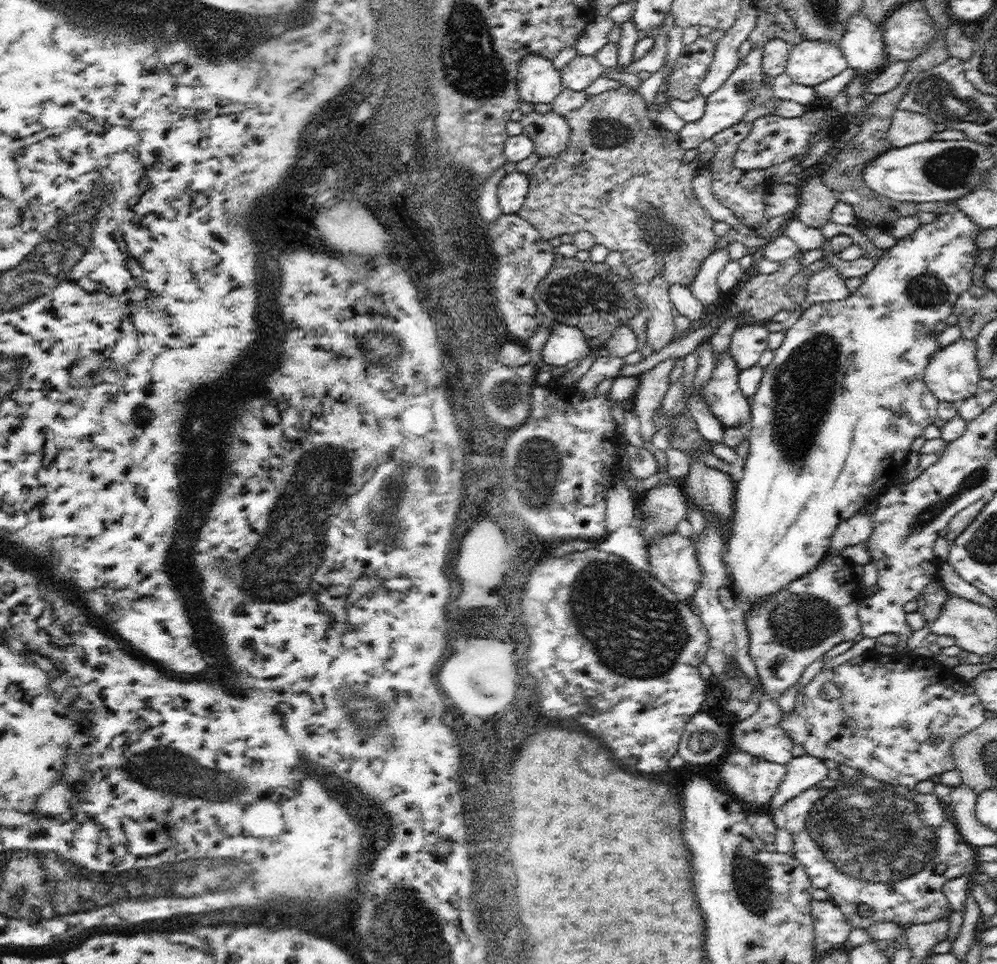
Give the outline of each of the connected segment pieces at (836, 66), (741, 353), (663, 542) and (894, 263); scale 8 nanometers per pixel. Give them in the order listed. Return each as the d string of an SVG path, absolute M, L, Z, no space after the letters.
M803 40L787 50L787 68L785 74L801 86L817 86L825 80L835 78L849 64L843 58L839 46L829 42L811 42Z
M739 322L739 326L735 328L735 332L731 334L731 344L729 344L729 352L737 364L737 370L745 370L751 368L759 362L761 354L767 350L767 340L769 340L767 332L767 322Z
M669 534L651 542L647 548L649 566L655 572L655 578L675 594L679 602L691 600L699 580L701 570L695 560L695 548L689 536Z
M949 208L947 212L943 210L933 222L921 224L913 234L901 238L891 246L877 262L875 266L865 274L863 284L851 292L847 300L841 302L823 302L823 304L813 304L807 308L799 320L785 332L785 338L781 346L775 350L775 356L771 364L763 370L763 378L759 382L759 388L755 394L749 398L751 406L751 420L745 428L745 438L749 442L749 452L745 458L743 466L743 476L735 484L733 492L733 514L731 522L727 526L727 542L725 542L725 552L723 552L723 566L727 570L727 584L731 586L735 598L739 598L743 604L747 604L747 610L751 612L753 608L759 608L765 604L769 598L773 598L777 592L781 592L787 584L811 574L823 556L829 552L831 536L835 528L857 516L859 508L865 504L875 502L883 492L887 492L889 486L897 484L897 478L901 472L905 472L905 458L911 454L909 446L917 436L923 436L923 430L927 424L933 424L937 418L937 406L939 400L929 392L925 386L925 368L929 360L939 352L937 336L929 336L931 332L941 334L943 328L947 328L947 316L953 314L953 306L959 300L963 292L971 288L971 272L975 270L975 262L979 258L979 246L977 246L977 234L981 232L981 226L973 222L963 210Z

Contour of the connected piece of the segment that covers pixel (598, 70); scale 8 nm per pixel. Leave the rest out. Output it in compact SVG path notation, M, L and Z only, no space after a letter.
M573 56L561 70L561 86L573 92L583 92L599 76L605 76L605 66L595 56Z

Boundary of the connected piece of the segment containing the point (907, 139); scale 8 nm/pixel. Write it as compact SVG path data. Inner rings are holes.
M895 110L887 132L887 140L891 148L905 148L909 144L927 142L933 132L935 122L931 122L927 116L909 110Z

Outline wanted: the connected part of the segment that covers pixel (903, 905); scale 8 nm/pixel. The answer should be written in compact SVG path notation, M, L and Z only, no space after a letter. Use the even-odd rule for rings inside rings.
M829 776L825 780L825 784L815 784L807 790L803 790L801 794L797 794L795 798L787 800L781 808L779 808L783 814L785 814L785 824L783 828L791 834L793 838L793 856L805 866L805 872L809 874L811 878L811 884L815 888L825 888L829 892L829 898L831 902L851 920L853 928L869 928L873 926L875 922L881 922L881 920L889 920L889 922L895 922L899 924L901 928L907 926L907 924L921 924L921 922L933 922L933 920L939 920L941 916L947 918L949 916L949 902L943 894L943 884L955 876L973 876L977 872L977 850L971 848L969 844L963 842L963 838L959 836L951 816L947 814L947 806L945 802L941 802L937 796L929 796L929 794L917 794L915 790L907 790L905 786L893 786L893 784L883 784L871 776L863 776L857 778L857 780L849 780L849 778L843 778L843 776ZM861 906L867 906L871 910L871 914L863 916L861 914Z

